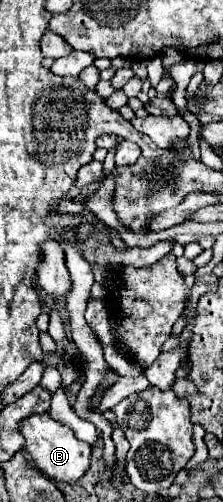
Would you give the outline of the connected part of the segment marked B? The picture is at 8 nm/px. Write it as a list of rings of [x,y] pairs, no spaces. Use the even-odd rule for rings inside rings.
[[[49,413],[27,417],[21,423],[21,435],[25,437],[25,451],[27,451],[29,459],[51,481],[75,485],[83,477],[83,473],[89,469],[91,447],[87,443],[79,441],[69,427],[65,427],[65,425],[57,423],[55,419],[51,419]]]

